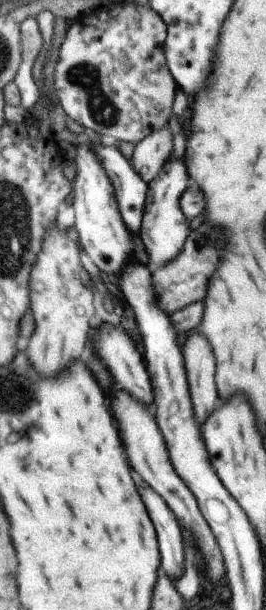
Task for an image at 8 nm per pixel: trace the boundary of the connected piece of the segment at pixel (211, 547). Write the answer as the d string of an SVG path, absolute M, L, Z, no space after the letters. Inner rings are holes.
M114 384L113 391L107 394L109 405L115 419L115 423L122 433L122 441L124 447L128 445L128 459L132 472L138 479L142 477L142 481L146 481L155 492L168 504L168 507L174 512L176 519L182 523L187 529L190 529L194 539L196 540L196 547L202 553L205 566L204 577L210 579L213 583L219 580L224 575L224 561L223 555L218 547L218 542L214 537L211 527L204 519L198 502L194 494L186 487L186 484L178 477L174 471L172 462L170 461L169 451L167 450L165 439L158 427L155 414L144 403L136 401L129 391L120 388Z

